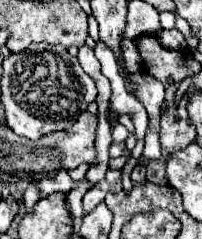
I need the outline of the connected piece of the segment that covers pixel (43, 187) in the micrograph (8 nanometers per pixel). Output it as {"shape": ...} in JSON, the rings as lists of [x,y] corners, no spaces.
{"shape":[[[58,171],[56,175],[48,175],[48,177],[44,177],[44,179],[38,181],[38,193],[40,193],[42,199],[46,195],[60,193],[60,191],[68,193],[68,191],[72,191],[72,187],[74,187],[74,183],[72,183],[68,171]]]}

